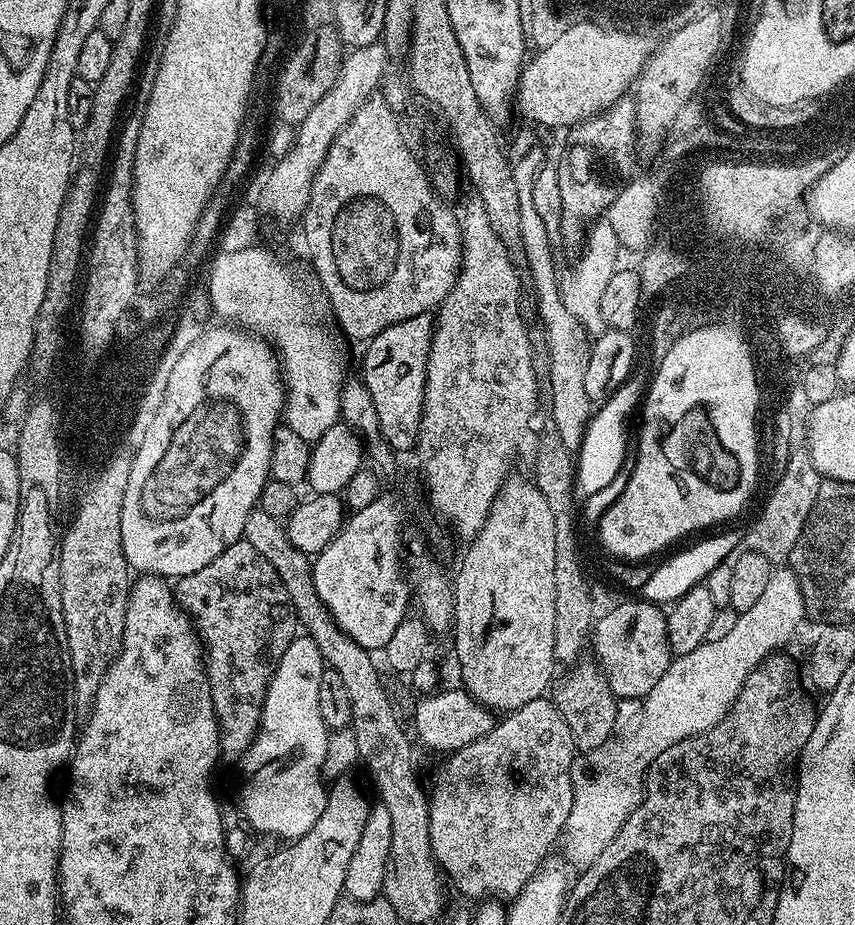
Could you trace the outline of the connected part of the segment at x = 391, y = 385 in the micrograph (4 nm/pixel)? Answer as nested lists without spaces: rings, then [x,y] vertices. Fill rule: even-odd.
[[[423,312],[414,318],[406,318],[406,322],[394,322],[386,326],[377,336],[367,341],[364,352],[364,385],[374,398],[374,410],[378,410],[380,435],[384,437],[388,447],[397,453],[415,449],[416,438],[420,435],[420,419],[424,409],[424,387],[426,386],[426,362],[428,351],[432,345],[432,329],[434,320],[429,313]]]

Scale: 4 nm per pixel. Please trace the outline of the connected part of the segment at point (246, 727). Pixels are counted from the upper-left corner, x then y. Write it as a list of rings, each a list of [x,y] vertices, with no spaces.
[[[245,538],[235,540],[214,562],[194,570],[194,574],[179,577],[174,584],[176,603],[192,617],[201,641],[206,645],[206,671],[216,720],[220,724],[220,755],[225,761],[239,761],[244,751],[252,744],[264,709],[264,699],[270,678],[275,674],[286,646],[298,634],[296,611],[292,609],[290,594],[282,586],[278,570],[271,565]]]

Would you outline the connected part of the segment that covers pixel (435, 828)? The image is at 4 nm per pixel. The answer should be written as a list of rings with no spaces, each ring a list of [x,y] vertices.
[[[541,698],[534,702],[526,702],[518,710],[507,713],[503,718],[497,719],[492,728],[482,738],[470,742],[470,746],[462,746],[458,751],[445,755],[432,780],[432,788],[427,793],[428,814],[430,816],[430,846],[432,847],[432,859],[436,861],[439,871],[464,896],[480,896],[476,898],[499,898],[501,901],[511,901],[524,889],[526,882],[535,872],[540,871],[548,851],[557,847],[564,831],[564,823],[570,814],[572,805],[572,781],[570,773],[573,771],[572,759],[578,756],[576,742],[566,724],[566,720],[556,708],[551,699]]]

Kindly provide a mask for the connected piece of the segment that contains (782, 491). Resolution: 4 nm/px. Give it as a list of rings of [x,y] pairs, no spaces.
[[[795,448],[791,463],[782,469],[779,476],[780,481],[773,486],[772,493],[769,494],[768,501],[764,504],[764,509],[757,514],[752,529],[748,534],[746,532],[747,547],[773,562],[787,561],[788,555],[794,550],[794,542],[798,542],[798,534],[802,534],[806,526],[822,479],[808,450],[800,448]]]

